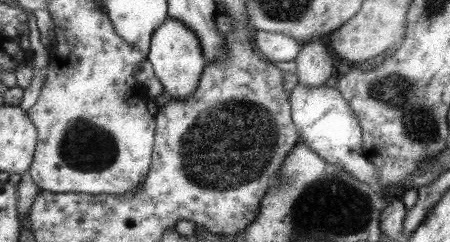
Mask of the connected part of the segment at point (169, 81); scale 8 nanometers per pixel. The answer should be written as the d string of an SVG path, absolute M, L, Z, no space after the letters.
M167 16L162 25L155 28L154 34L151 34L146 60L151 63L155 78L159 80L162 90L167 92L170 100L183 100L191 96L207 64L195 32L189 30L181 22L171 19L170 16Z

